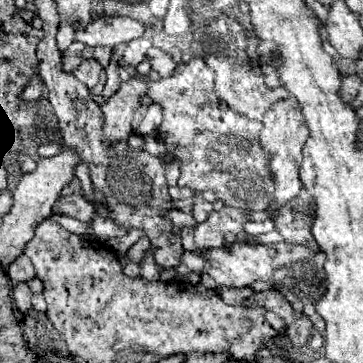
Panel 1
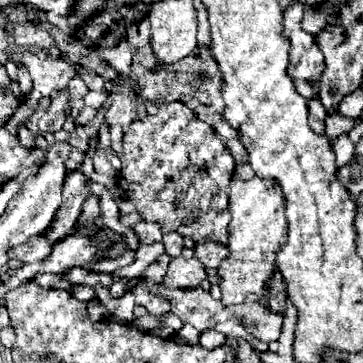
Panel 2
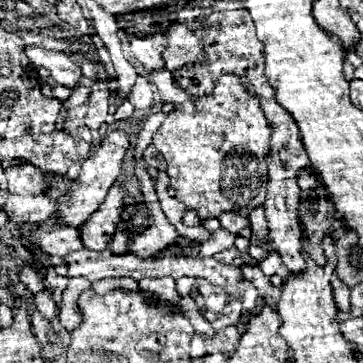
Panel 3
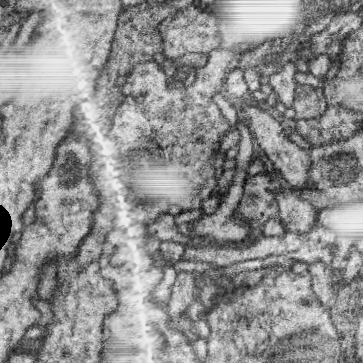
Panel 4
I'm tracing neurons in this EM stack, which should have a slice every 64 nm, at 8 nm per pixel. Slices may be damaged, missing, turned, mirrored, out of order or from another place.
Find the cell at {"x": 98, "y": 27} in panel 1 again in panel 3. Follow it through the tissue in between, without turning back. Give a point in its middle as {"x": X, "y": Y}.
{"x": 62, "y": 70}

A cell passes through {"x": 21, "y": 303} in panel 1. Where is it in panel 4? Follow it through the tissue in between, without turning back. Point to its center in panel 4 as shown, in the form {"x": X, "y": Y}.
{"x": 353, "y": 264}

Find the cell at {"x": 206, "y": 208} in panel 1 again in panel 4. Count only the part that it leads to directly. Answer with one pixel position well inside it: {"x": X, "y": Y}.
{"x": 150, "y": 209}

